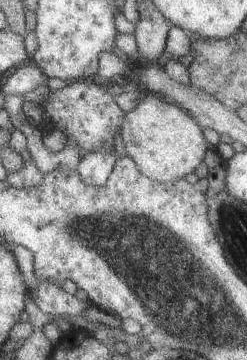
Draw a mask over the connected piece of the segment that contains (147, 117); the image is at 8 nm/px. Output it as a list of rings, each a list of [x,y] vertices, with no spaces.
[[[149,93],[136,109],[124,114],[120,132],[126,153],[136,162],[137,168],[152,181],[160,183],[175,182],[186,177],[188,173],[194,172],[204,161],[206,149],[211,147],[204,138],[199,123],[184,108],[168,103],[154,93]]]

